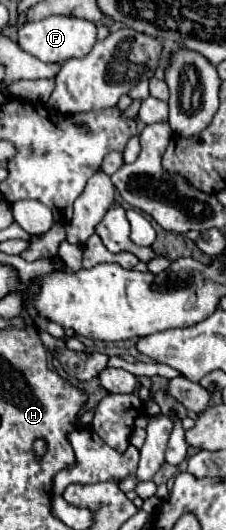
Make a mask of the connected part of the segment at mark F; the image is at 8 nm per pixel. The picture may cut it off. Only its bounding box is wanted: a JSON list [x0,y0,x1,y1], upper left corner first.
[18,16,96,62]

